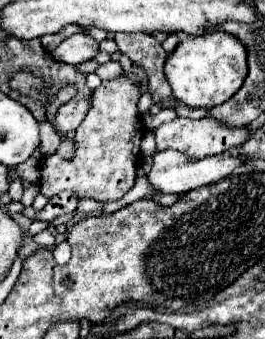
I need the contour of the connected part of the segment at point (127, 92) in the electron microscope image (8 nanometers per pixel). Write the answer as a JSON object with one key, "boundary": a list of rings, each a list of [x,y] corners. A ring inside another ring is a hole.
{"boundary":[[[122,73],[112,81],[102,81],[102,85],[92,91],[90,111],[74,131],[74,157],[64,159],[62,155],[48,155],[42,159],[38,185],[44,197],[50,199],[62,191],[74,191],[78,199],[90,197],[96,201],[116,201],[132,189],[144,135],[137,109],[140,93],[140,85],[128,73]]]}

